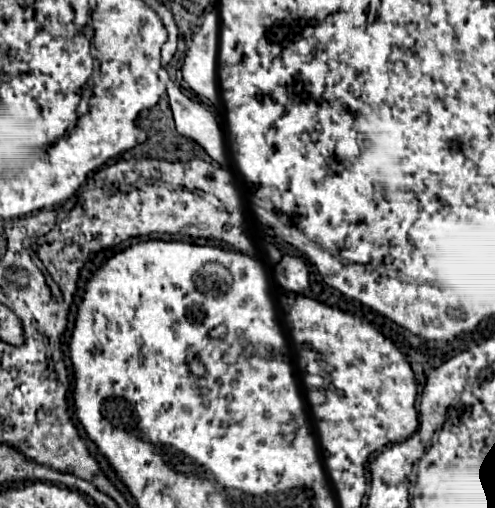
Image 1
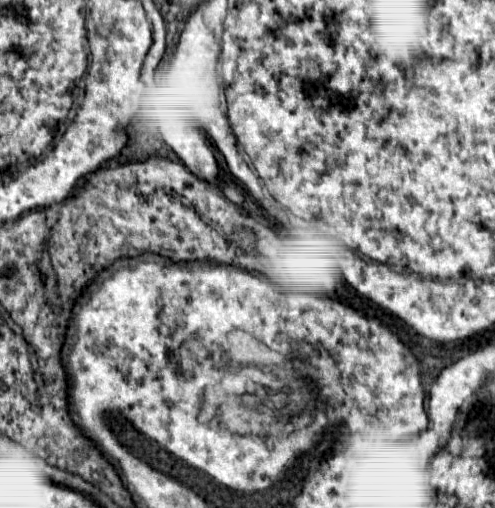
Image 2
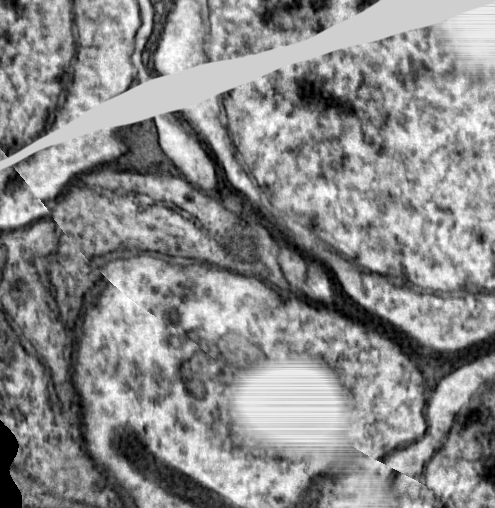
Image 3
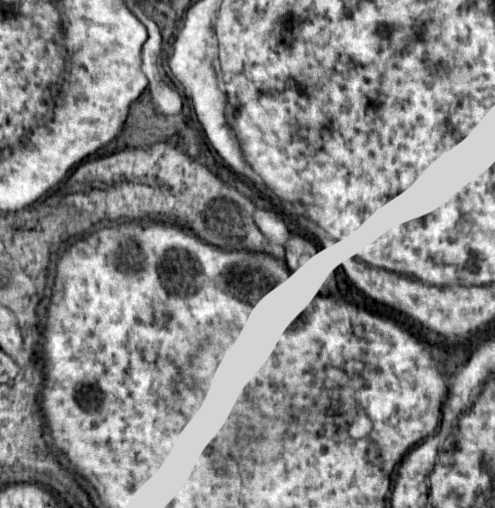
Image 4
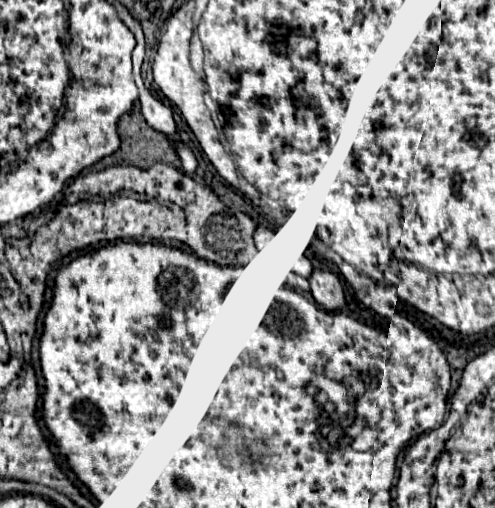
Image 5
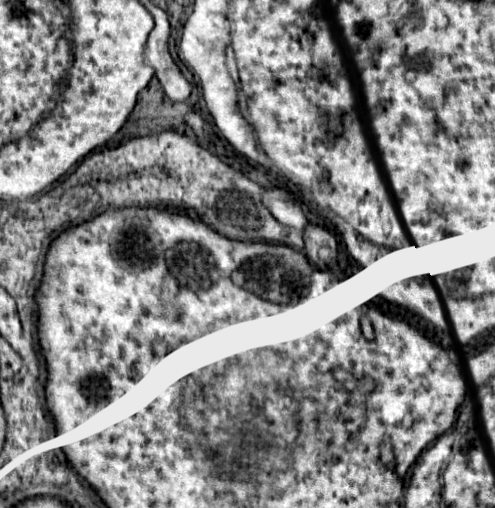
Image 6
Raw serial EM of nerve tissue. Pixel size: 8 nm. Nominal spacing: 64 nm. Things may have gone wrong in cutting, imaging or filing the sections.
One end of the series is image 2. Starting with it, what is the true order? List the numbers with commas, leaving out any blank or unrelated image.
2, 3, 1, 5, 4, 6

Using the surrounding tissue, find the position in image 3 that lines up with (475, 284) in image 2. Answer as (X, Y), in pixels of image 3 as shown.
(475, 297)

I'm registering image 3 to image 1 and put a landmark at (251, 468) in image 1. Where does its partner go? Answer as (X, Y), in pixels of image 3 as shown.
(253, 492)

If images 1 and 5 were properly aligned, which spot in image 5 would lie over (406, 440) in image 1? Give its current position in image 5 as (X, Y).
(432, 433)

